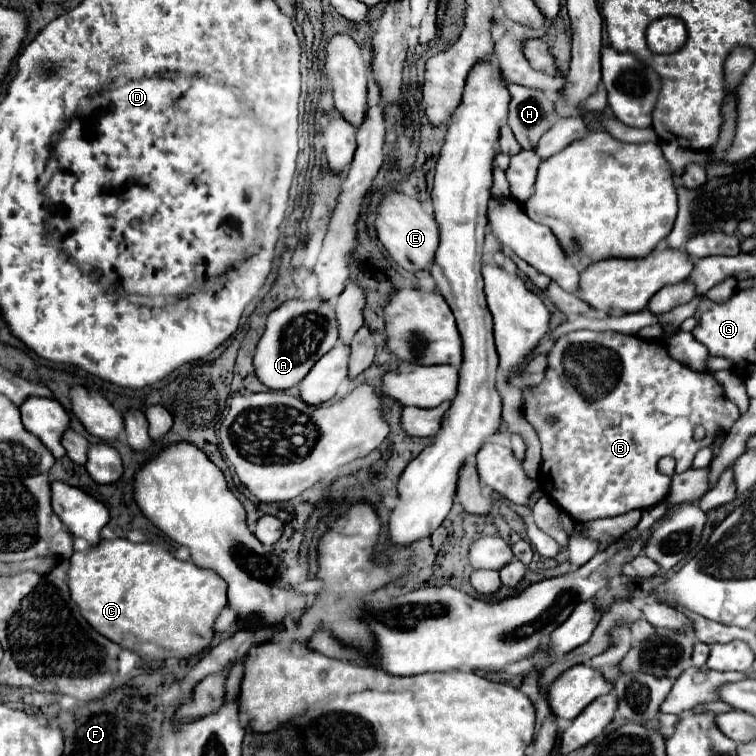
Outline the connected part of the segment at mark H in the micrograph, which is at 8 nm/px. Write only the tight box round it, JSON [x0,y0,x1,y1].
[507,83,557,149]

